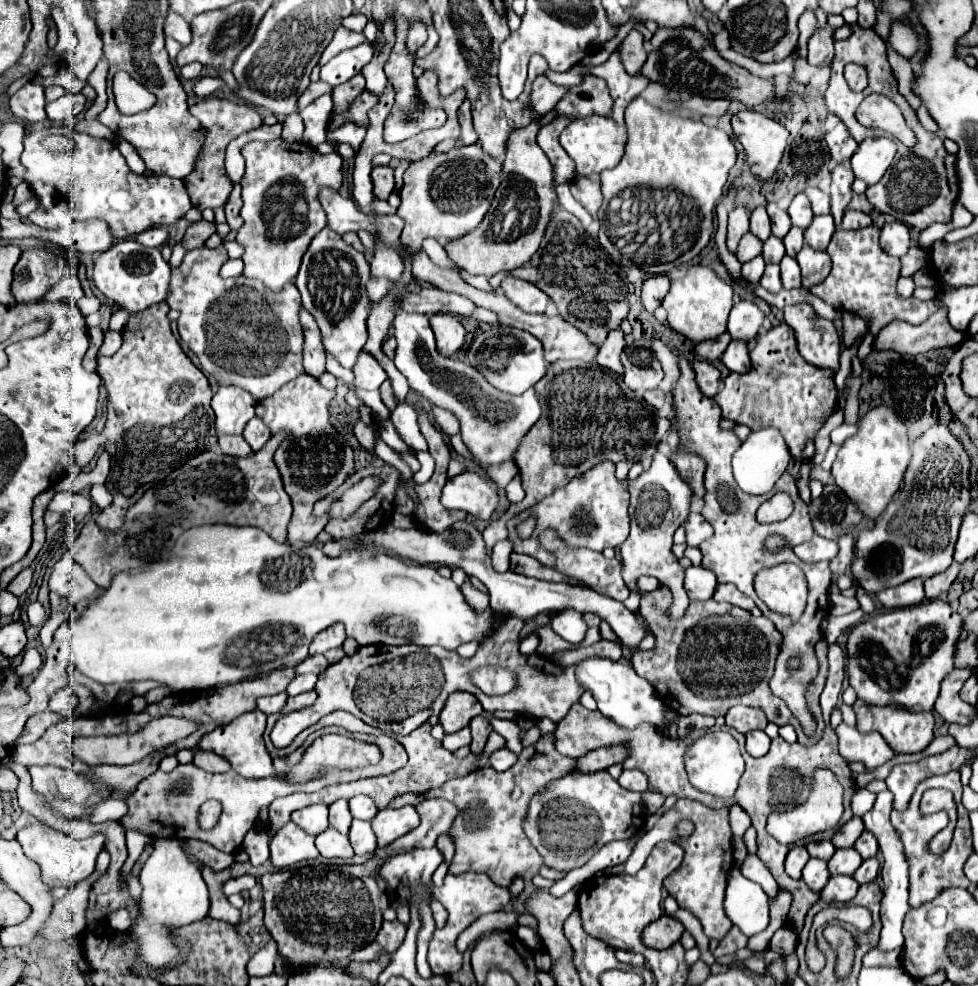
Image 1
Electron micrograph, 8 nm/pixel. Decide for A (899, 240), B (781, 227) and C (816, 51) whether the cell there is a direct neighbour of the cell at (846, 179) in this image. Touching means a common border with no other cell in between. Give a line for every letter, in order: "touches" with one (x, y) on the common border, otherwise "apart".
A: apart
B: apart
C: apart

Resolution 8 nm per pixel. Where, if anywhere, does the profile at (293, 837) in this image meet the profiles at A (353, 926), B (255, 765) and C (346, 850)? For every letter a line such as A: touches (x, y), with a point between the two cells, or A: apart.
A: touches (293, 866)
B: apart
C: touches (316, 847)

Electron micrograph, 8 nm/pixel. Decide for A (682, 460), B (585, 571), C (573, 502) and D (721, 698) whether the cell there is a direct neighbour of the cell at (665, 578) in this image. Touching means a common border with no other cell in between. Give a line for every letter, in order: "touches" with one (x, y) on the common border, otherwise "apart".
A: touches (681, 476)
B: touches (622, 575)
C: touches (628, 515)
D: touches (671, 604)

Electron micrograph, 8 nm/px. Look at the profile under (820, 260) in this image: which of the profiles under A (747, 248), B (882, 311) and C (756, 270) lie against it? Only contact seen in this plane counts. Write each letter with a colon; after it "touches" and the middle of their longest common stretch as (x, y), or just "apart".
A: apart
B: touches (829, 272)
C: apart

